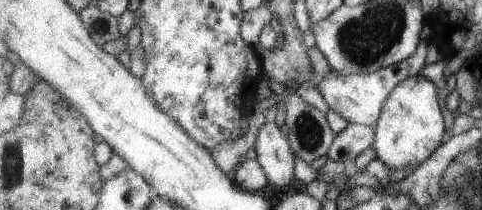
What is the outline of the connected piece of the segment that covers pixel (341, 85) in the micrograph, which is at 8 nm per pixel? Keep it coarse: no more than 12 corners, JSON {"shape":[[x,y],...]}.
{"shape":[[414,55],[370,75],[331,69],[318,90],[348,123],[376,127],[387,97],[427,65]]}

